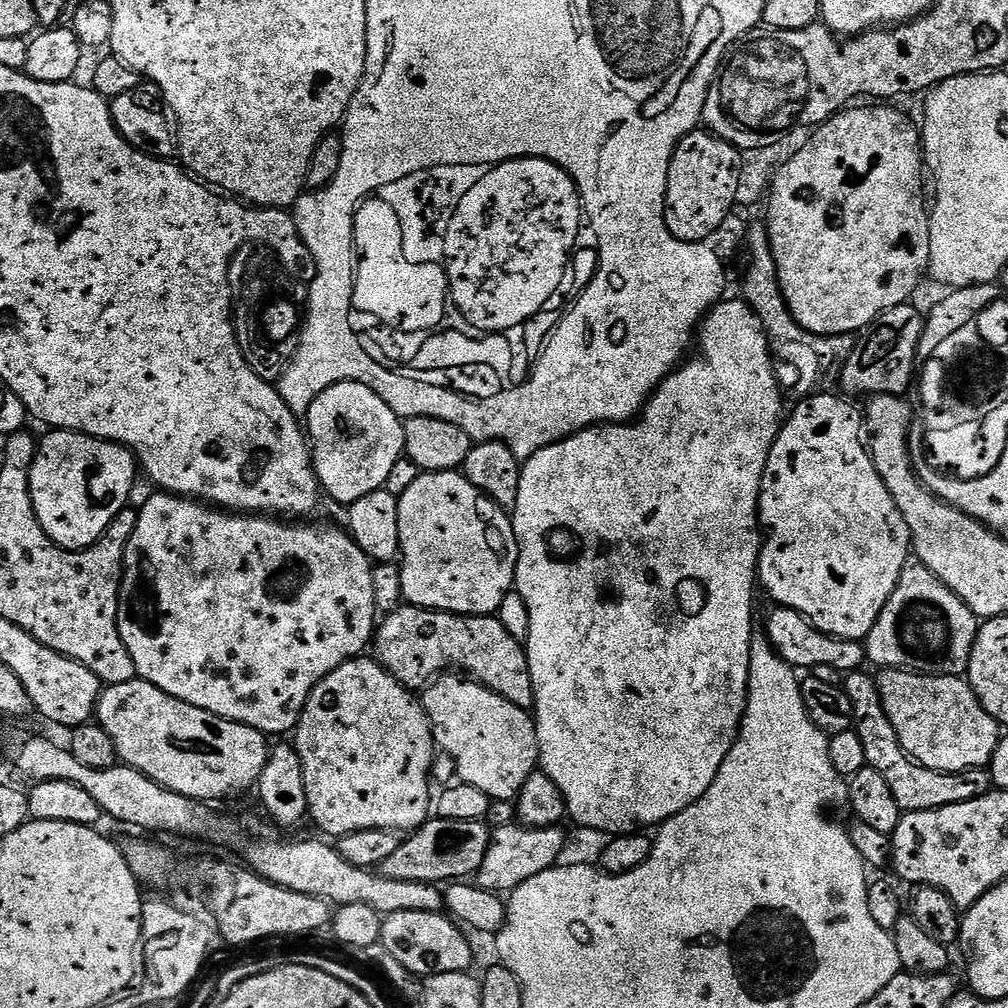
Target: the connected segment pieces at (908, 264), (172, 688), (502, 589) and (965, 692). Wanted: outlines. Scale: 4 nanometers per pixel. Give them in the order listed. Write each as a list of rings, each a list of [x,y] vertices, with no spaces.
[[[849,106],[844,111],[837,112],[811,133],[809,142],[798,151],[798,154],[794,154],[788,162],[775,170],[771,178],[770,191],[766,196],[766,203],[768,202],[766,231],[770,260],[774,265],[775,283],[776,280],[780,283],[779,295],[782,297],[783,307],[784,304],[788,307],[788,312],[796,319],[798,327],[813,332],[813,334],[808,333],[813,337],[844,336],[847,332],[859,334],[869,324],[873,324],[888,308],[897,308],[899,304],[909,303],[913,299],[911,296],[915,294],[920,279],[926,276],[930,262],[930,226],[928,225],[930,212],[926,204],[924,208],[924,176],[926,180],[921,129],[914,127],[905,114],[900,114],[889,106],[861,108]]]
[[[157,491],[153,494],[150,502],[146,502],[146,506],[138,509],[134,534],[130,534],[128,545],[124,551],[124,578],[120,581],[120,605],[118,606],[118,622],[116,623],[118,630],[122,634],[122,642],[130,654],[130,658],[134,658],[137,677],[150,682],[154,686],[158,686],[158,690],[162,690],[182,702],[190,702],[190,706],[198,706],[202,710],[206,710],[218,718],[226,718],[230,722],[245,724],[254,730],[267,734],[269,737],[275,738],[279,732],[291,733],[300,720],[302,710],[306,706],[306,702],[310,698],[314,686],[318,686],[318,682],[322,682],[322,678],[326,678],[331,672],[338,670],[338,666],[342,666],[347,660],[357,659],[363,653],[360,651],[367,644],[369,647],[373,643],[374,633],[378,627],[378,615],[376,616],[376,580],[372,577],[372,568],[374,569],[373,561],[369,560],[368,555],[356,545],[356,541],[352,539],[351,535],[343,527],[340,527],[341,529],[331,528],[328,524],[308,523],[312,522],[289,522],[287,519],[273,518],[268,514],[233,514],[227,510],[209,506],[207,503],[195,498],[173,496],[162,491]]]
[[[459,471],[425,472],[399,498],[400,592],[413,608],[452,612],[456,616],[490,616],[499,613],[502,598],[516,583],[518,542],[511,515],[480,492]]]
[[[885,668],[879,675],[875,677],[875,682],[882,710],[890,726],[894,726],[894,734],[902,750],[917,764],[935,772],[953,774],[984,770],[991,765],[994,750],[1000,744],[1002,727],[980,705],[978,697],[964,676],[937,676],[910,672],[902,668]]]

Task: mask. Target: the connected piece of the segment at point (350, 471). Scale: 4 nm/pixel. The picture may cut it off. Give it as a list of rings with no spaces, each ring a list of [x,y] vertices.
[[[353,380],[332,384],[314,398],[306,413],[306,435],[320,487],[341,506],[381,491],[394,462],[404,456],[404,420],[372,388]]]

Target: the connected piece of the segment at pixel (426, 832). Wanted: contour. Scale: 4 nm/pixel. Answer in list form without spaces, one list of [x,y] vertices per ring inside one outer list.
[[[429,818],[411,834],[405,835],[398,850],[394,850],[394,854],[390,854],[390,858],[380,864],[378,872],[379,875],[394,878],[398,882],[422,882],[437,886],[464,882],[475,877],[476,871],[482,866],[489,839],[490,828],[484,820],[454,822]]]

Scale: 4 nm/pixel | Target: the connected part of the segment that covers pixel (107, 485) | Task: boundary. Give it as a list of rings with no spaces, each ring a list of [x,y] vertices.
[[[48,430],[45,431],[45,433],[46,434],[44,437],[42,435],[39,437],[36,457],[32,463],[32,468],[28,471],[28,477],[30,478],[28,493],[32,495],[32,505],[36,511],[36,517],[42,526],[42,530],[57,546],[59,546],[59,548],[67,548],[69,550],[83,550],[86,548],[91,548],[93,544],[100,541],[101,536],[104,535],[104,531],[107,530],[114,522],[114,518],[121,512],[121,510],[129,507],[128,499],[130,498],[130,490],[138,478],[138,465],[136,462],[136,457],[130,449],[124,448],[120,444],[115,444],[109,440],[99,440],[98,438],[87,436],[81,432]]]

